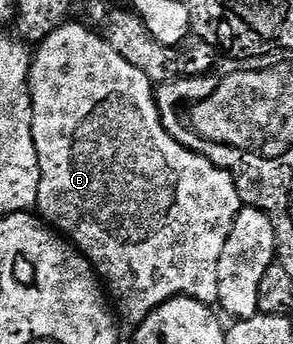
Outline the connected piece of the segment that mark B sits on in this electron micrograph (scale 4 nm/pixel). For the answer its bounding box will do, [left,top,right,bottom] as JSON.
[31,22,241,325]

